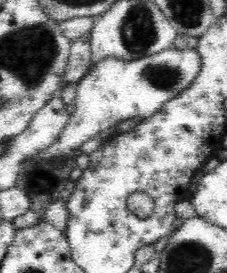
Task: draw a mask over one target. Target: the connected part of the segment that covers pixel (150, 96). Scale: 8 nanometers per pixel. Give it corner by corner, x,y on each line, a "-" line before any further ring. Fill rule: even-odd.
175,46
168,47
164,51
150,57
136,60
118,60
109,58
98,63
93,71
88,73
77,86
77,95
75,99
75,108
71,111
70,119
66,125
66,129
60,134
56,143
50,144
48,149
36,153
35,157
38,161
51,161
65,156
70,156
92,137
99,136
104,129
114,127
122,121
134,119
138,117
140,121
146,121
150,117
154,117
162,107
166,106
176,96
188,90
192,83
198,78
202,68
202,59
197,49
192,47
187,49
177,49

